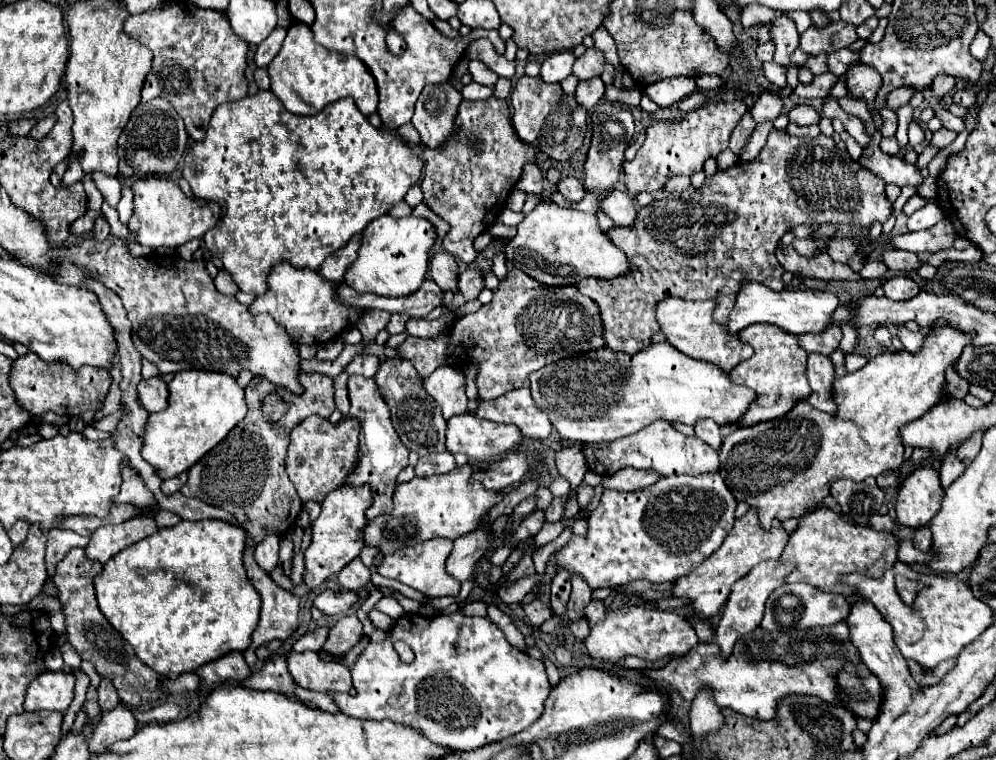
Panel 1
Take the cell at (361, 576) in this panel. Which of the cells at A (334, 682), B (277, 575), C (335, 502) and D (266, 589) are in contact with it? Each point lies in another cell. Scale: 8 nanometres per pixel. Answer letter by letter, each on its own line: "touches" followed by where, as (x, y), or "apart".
A: apart
B: apart
C: touches (344, 565)
D: apart

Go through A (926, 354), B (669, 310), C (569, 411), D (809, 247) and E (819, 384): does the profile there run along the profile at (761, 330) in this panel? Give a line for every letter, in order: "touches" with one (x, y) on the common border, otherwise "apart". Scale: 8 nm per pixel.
A: touches (776, 417)
B: touches (747, 358)
C: touches (747, 387)
D: apart
E: touches (807, 378)

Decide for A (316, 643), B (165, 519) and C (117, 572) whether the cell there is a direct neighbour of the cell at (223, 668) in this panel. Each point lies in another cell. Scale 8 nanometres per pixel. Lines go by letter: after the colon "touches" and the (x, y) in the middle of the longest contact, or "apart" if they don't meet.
A: apart
B: apart
C: touches (217, 658)

